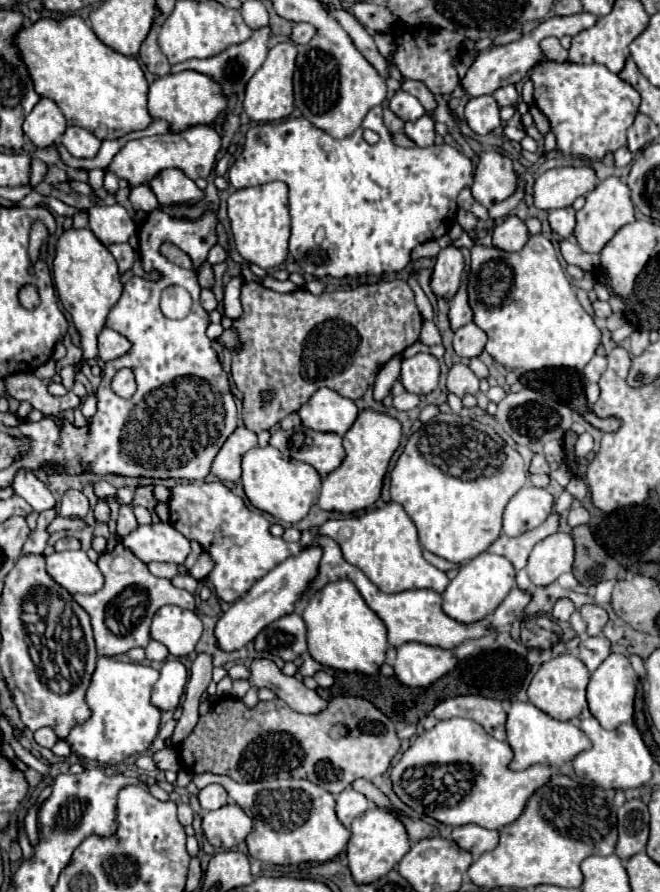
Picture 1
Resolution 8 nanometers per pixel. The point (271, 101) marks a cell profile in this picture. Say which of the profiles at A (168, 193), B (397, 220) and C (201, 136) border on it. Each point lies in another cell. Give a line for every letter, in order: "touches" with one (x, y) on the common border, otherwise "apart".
A: apart
B: touches (272, 121)
C: apart

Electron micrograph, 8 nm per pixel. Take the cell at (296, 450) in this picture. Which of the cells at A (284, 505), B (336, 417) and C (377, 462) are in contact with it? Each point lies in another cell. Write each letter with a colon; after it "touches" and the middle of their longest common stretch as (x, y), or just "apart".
A: touches (296, 459)
B: touches (321, 431)
C: touches (342, 459)

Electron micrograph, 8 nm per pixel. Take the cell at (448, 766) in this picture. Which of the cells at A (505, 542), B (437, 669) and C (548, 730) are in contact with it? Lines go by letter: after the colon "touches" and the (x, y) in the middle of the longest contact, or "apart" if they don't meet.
A: apart
B: apart
C: touches (525, 768)

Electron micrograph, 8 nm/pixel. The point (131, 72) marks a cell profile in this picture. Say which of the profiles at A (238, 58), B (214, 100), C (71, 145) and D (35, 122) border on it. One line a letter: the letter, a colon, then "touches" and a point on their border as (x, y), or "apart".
A: apart
B: touches (147, 103)
C: touches (88, 130)
D: touches (58, 107)

